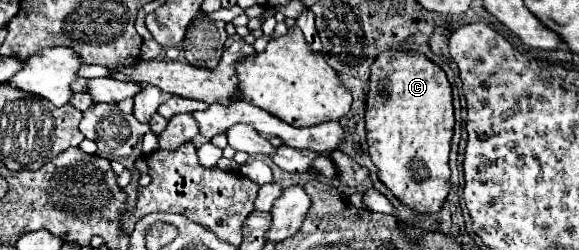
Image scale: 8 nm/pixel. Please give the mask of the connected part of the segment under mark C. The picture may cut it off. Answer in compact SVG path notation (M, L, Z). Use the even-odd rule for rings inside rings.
M391 49L373 61L365 99L369 155L389 191L419 213L441 209L449 193L449 149L453 137L453 89L445 71L427 55Z

